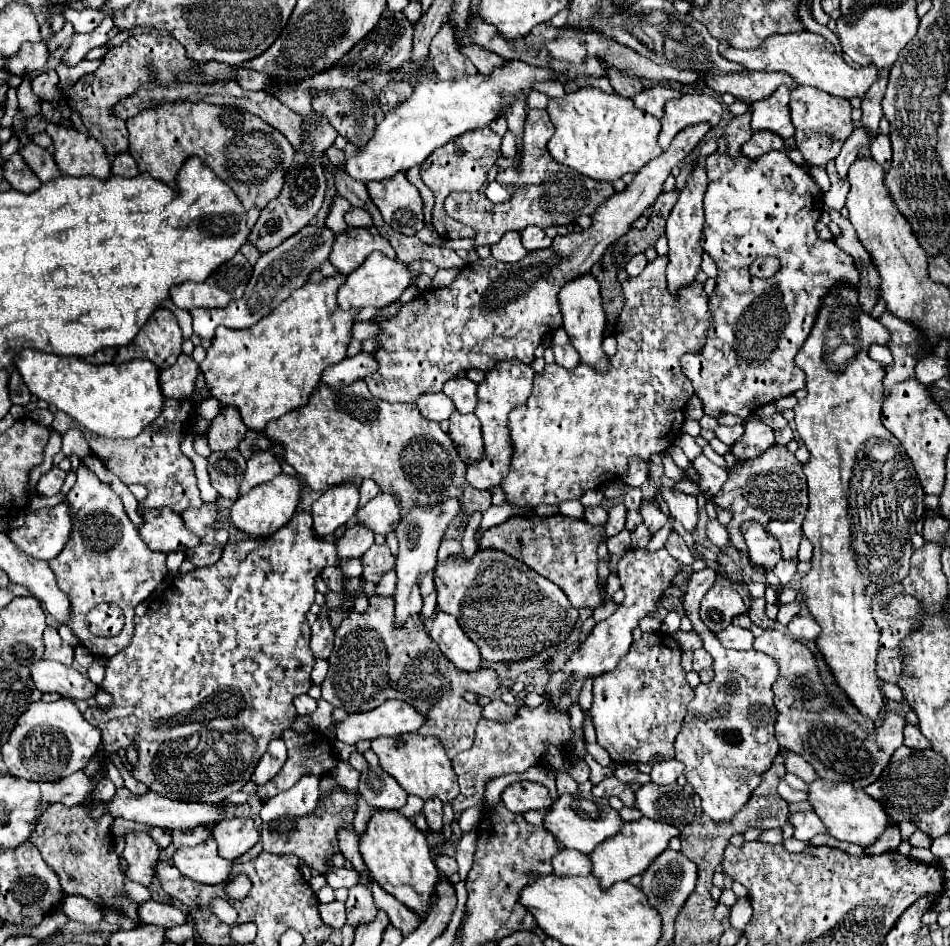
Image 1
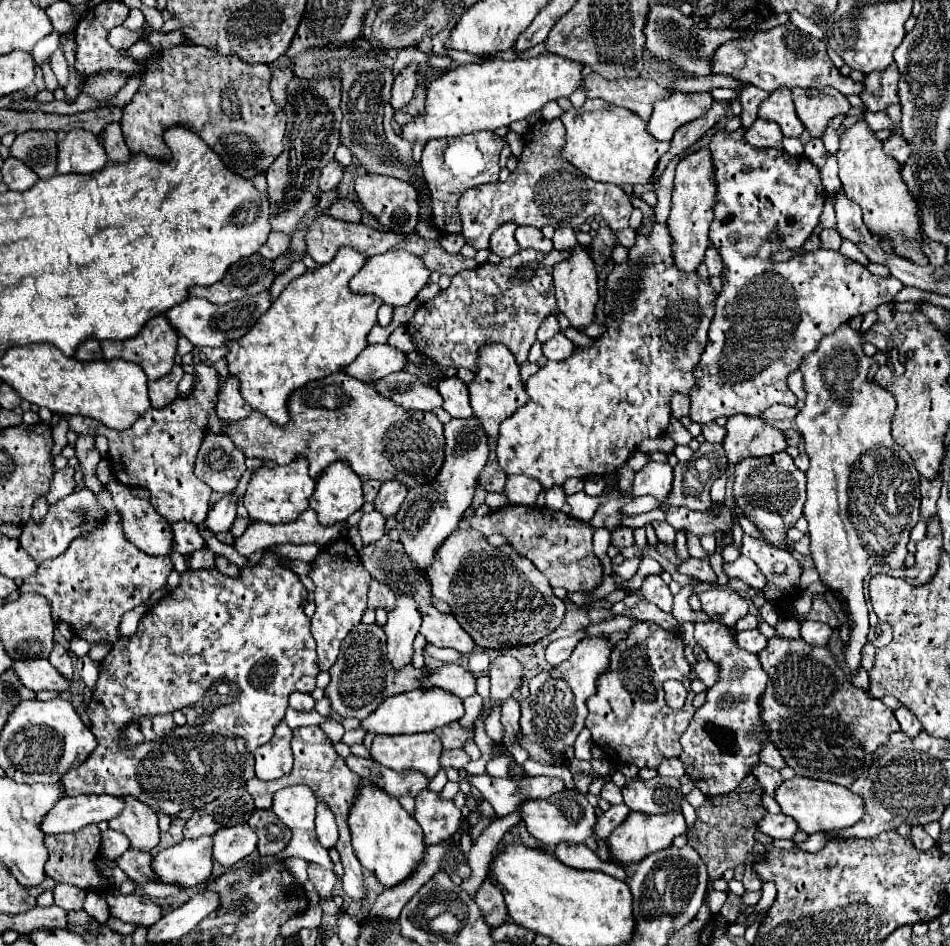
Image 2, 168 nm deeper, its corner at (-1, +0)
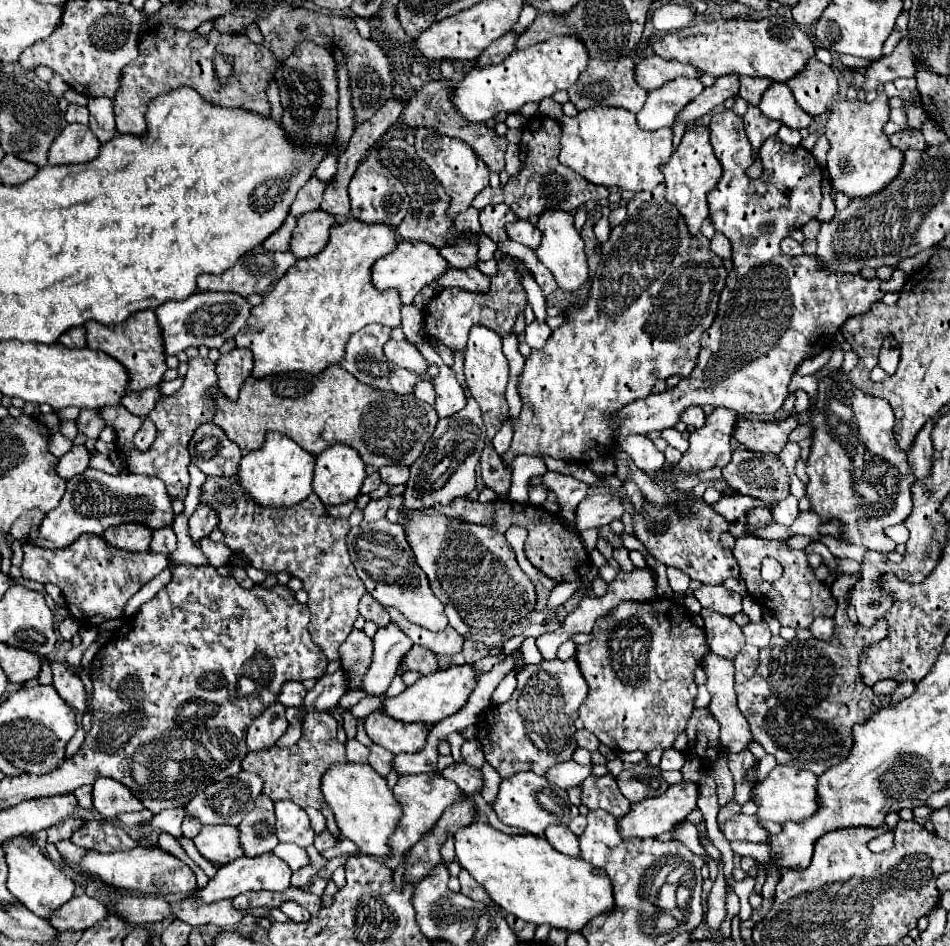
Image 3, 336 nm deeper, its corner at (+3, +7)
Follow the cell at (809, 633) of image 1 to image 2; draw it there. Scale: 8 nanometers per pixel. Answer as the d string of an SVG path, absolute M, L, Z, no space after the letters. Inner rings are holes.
M804 621L804 623L800 623L800 633L802 633L802 639L804 639L808 645L820 647L820 645L826 645L826 643L830 641L832 629L830 629L826 623Z

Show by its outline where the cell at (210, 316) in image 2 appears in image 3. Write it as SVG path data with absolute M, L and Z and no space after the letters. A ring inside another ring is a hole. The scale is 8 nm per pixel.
M194 292L188 300L182 302L166 302L156 308L158 324L164 336L164 348L168 356L176 356L188 346L208 346L220 348L228 338L234 338L240 328L246 324L252 312L252 304L238 294L222 294L222 292Z

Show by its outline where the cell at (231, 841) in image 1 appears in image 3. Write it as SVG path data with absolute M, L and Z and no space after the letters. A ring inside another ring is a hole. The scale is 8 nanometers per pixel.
M202 826L200 834L194 838L198 852L212 862L230 864L244 854L240 844L240 830L236 826Z

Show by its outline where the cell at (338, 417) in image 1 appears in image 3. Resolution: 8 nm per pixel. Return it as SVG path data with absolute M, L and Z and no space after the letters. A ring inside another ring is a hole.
M342 366L328 368L320 376L306 372L268 376L262 380L250 376L242 386L238 402L230 402L218 394L218 410L222 412L216 412L212 422L246 452L260 448L272 430L290 436L314 456L334 444L348 444L358 450L364 464L376 468L390 464L412 466L438 422L434 406L422 404L412 394L398 396L362 384Z

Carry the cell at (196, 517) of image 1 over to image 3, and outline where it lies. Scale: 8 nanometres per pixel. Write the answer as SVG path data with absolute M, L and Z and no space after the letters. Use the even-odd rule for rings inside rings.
M172 526L154 530L152 542L150 542L150 550L152 550L152 552L162 552L162 554L166 554L166 556L176 550L176 534L174 534Z

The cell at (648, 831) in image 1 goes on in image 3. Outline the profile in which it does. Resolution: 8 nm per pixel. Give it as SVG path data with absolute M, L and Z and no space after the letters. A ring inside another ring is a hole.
M682 782L682 784L670 786L662 796L656 796L656 798L632 804L630 812L618 818L618 832L620 832L620 836L624 840L656 838L662 832L672 830L680 820L684 820L696 808L696 800L698 800L698 792L696 790L698 790L696 782Z

